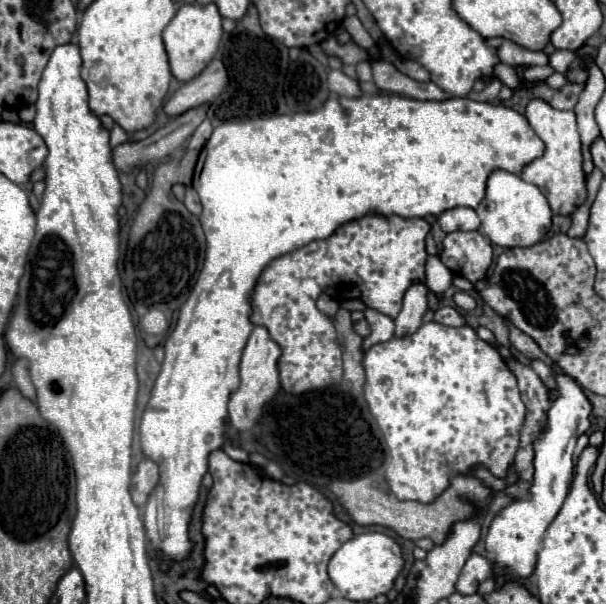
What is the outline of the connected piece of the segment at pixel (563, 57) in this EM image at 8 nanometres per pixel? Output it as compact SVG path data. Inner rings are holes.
M557 50L555 54L551 54L551 62L549 62L549 64L551 64L557 72L563 74L575 58L577 58L577 52L573 52L573 50Z

